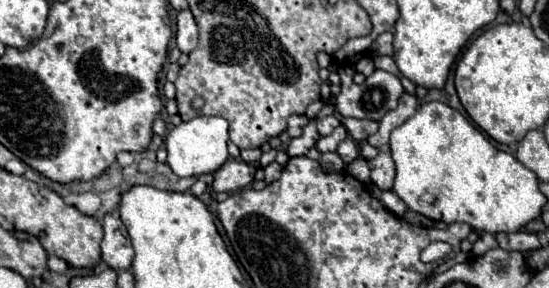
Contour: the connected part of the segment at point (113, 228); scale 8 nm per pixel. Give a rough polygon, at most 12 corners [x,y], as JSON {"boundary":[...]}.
{"boundary":[[117,214],[103,220],[101,260],[115,272],[129,270],[133,246]]}

